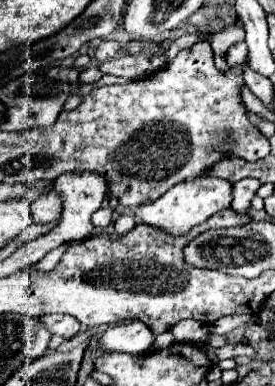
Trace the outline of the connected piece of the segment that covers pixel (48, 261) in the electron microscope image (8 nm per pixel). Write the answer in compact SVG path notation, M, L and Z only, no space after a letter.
M68 242L65 243L55 249L53 249L51 252L49 252L47 255L45 255L37 264L36 268L40 271L51 271L55 268L57 263L60 261L63 254L72 246L76 245L77 242Z

